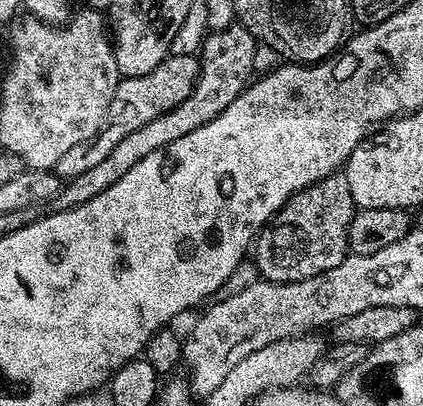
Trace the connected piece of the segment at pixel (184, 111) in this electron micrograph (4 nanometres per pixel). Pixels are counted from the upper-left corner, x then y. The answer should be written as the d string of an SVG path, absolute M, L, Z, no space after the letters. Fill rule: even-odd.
M239 24L228 26L224 30L211 31L200 43L198 57L200 59L200 75L186 100L170 112L162 112L162 116L154 116L150 124L142 124L142 128L134 128L127 136L122 136L118 144L110 151L99 164L94 164L87 172L78 172L78 176L67 179L61 185L50 203L53 211L69 210L78 208L78 204L86 204L86 200L94 200L98 192L106 192L110 184L122 180L138 160L150 156L150 152L158 152L158 148L166 148L166 144L174 144L174 140L182 140L182 136L187 136L189 132L194 132L194 128L202 128L202 124L210 124L234 100L246 89L248 83L253 81L254 73L252 69L256 66L256 49L258 43L256 38L247 31L246 27Z

